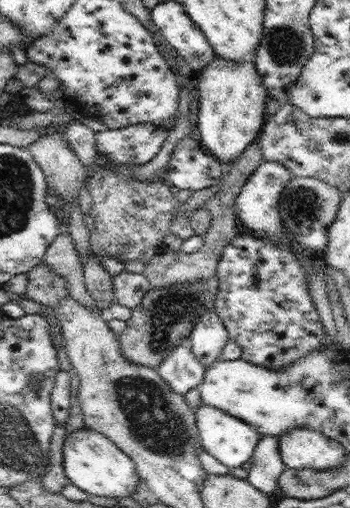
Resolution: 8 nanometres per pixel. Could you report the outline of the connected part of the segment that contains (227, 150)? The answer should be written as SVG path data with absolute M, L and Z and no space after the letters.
M215 55L213 61L197 72L196 88L199 89L196 137L212 157L222 163L236 163L243 151L260 136L266 121L265 109L270 95L263 78L251 61L233 62Z

